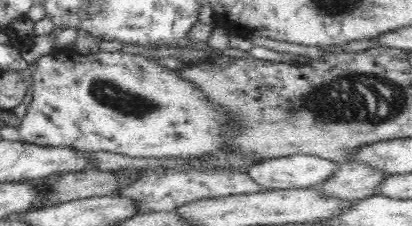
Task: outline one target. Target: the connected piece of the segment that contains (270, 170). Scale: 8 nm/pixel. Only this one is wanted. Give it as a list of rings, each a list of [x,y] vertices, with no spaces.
[[[296,154],[258,160],[247,172],[263,189],[283,190],[315,187],[336,171],[336,162],[315,155]]]

